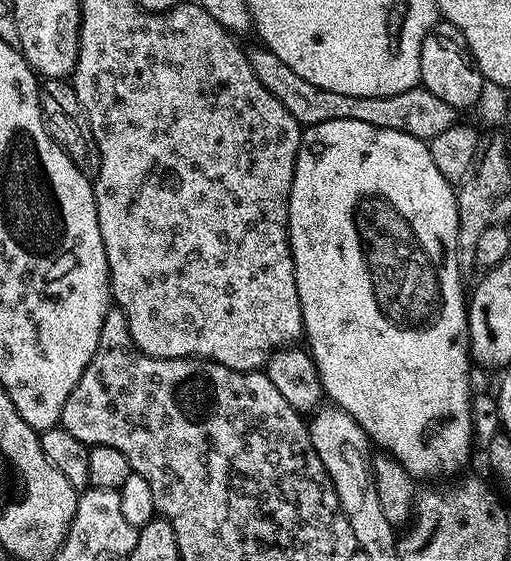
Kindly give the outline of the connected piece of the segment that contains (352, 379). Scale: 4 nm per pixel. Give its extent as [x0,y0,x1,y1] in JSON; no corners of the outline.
[290,121,475,481]

